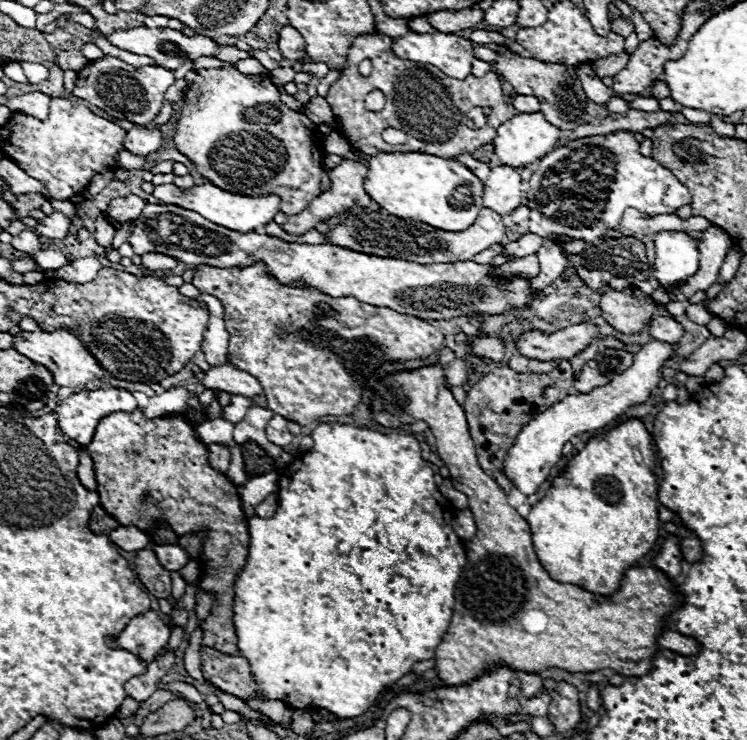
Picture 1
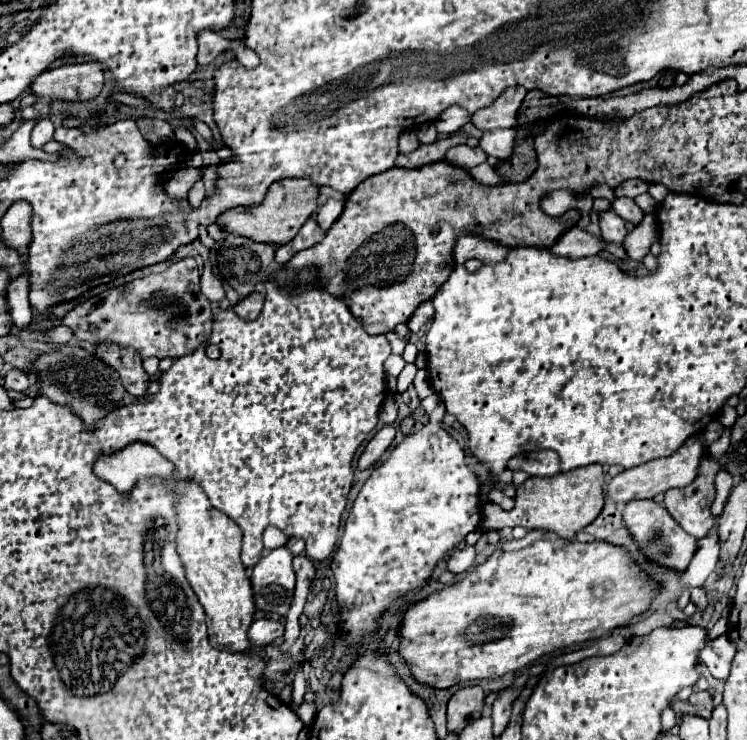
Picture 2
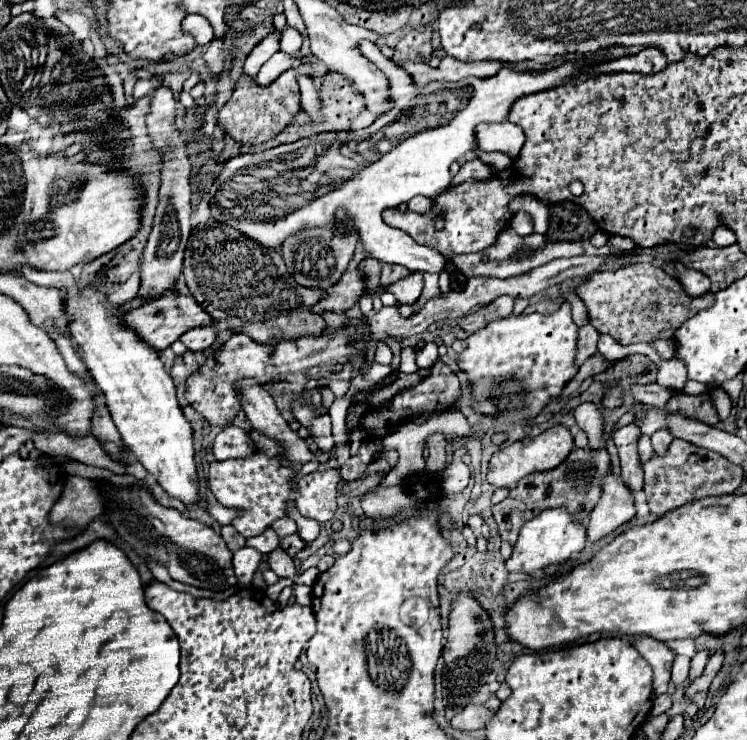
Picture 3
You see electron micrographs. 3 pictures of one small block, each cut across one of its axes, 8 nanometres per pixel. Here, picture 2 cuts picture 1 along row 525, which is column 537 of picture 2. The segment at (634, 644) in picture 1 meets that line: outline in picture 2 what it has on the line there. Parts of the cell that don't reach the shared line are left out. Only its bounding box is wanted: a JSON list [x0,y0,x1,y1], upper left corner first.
[482,464,604,538]

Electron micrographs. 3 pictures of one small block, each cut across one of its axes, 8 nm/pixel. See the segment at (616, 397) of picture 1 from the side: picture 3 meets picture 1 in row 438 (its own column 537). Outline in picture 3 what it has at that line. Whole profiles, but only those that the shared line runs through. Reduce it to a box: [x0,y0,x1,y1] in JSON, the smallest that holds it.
[506,508,586,574]

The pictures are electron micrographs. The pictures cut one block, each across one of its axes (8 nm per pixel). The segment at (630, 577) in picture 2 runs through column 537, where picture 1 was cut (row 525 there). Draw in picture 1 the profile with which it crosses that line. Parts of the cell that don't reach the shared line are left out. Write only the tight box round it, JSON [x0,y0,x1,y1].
[528,418,658,596]

